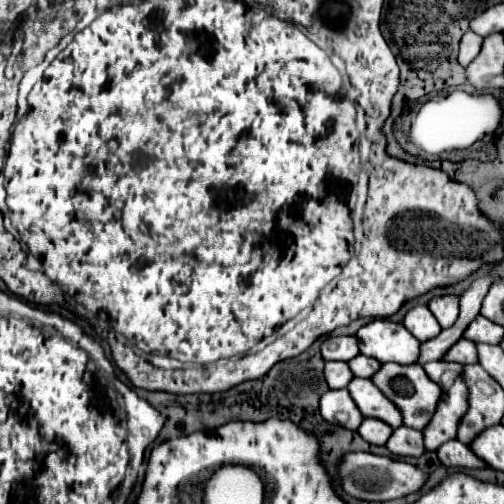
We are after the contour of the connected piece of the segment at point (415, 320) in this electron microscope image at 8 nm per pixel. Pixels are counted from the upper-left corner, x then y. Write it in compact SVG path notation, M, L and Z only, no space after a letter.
M417 305L413 307L407 315L403 325L419 339L419 341L429 341L435 339L437 333L441 331L437 319L433 317L433 313L425 307L425 305Z

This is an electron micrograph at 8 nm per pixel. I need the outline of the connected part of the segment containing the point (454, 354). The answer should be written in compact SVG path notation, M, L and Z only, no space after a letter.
M461 339L451 351L445 355L445 361L455 361L461 365L473 365L479 361L477 357L477 347L475 343L469 343L469 339Z

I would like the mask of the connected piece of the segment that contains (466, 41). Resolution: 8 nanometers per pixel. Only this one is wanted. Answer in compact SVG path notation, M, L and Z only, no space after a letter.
M467 31L467 35L461 39L461 47L459 47L459 55L457 55L459 63L467 67L481 51L481 45L483 45L483 37L473 31Z

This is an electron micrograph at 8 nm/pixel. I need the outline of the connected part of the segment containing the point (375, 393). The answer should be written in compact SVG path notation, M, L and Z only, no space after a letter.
M355 377L353 383L349 383L349 393L355 399L359 411L363 413L363 417L375 417L381 419L385 423L389 423L393 429L403 425L401 419L401 411L397 409L397 405L393 405L377 387L371 379L359 379Z

